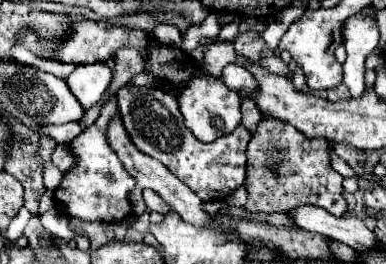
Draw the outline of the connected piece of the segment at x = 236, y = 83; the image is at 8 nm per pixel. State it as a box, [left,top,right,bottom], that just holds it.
[220,63,258,94]

